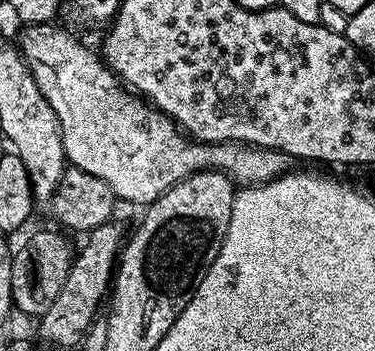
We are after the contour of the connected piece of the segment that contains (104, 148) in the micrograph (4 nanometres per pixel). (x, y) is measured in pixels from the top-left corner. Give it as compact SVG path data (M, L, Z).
M52 23L28 25L25 28L25 33L21 35L20 41L18 40L18 48L24 54L24 61L34 75L34 83L38 83L38 91L42 91L42 95L46 95L46 103L50 103L50 107L54 107L54 115L58 117L58 123L62 131L62 143L64 144L64 155L67 164L73 169L81 169L90 175L98 175L98 179L103 179L106 183L110 183L110 191L114 191L114 195L121 202L129 201L132 205L147 207L159 199L166 191L170 191L170 187L174 187L182 179L207 169L216 169L220 173L225 173L231 181L240 187L265 185L267 181L273 181L275 177L283 177L284 174L293 172L294 159L289 153L283 153L277 149L263 149L257 145L241 145L239 141L214 141L209 143L207 141L197 141L189 137L171 117L165 115L160 109L153 109L143 97L125 88L120 78L112 72L112 68L105 63L103 56L97 50L95 53L94 50L87 49L74 34L67 33L64 29L55 29L54 26L55 24Z

